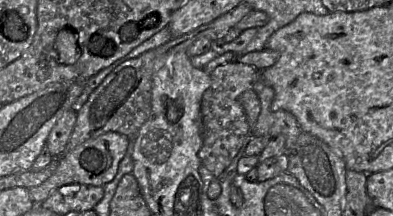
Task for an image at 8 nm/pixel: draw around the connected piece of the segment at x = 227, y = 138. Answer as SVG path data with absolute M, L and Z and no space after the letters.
M238 61L220 65L210 73L211 85L204 92L201 99L203 144L198 152L198 156L201 164L213 175L220 175L231 164L242 147L245 137L250 134L250 127L238 98L243 92L253 89L253 84L258 78L258 74L259 71L253 66L242 64Z

